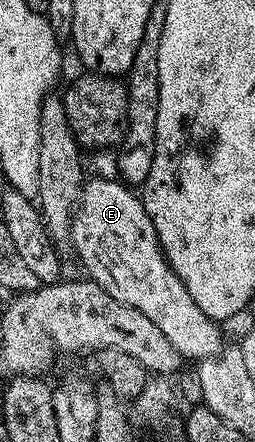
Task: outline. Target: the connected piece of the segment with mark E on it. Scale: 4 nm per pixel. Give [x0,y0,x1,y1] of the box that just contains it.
[71,177,221,361]

